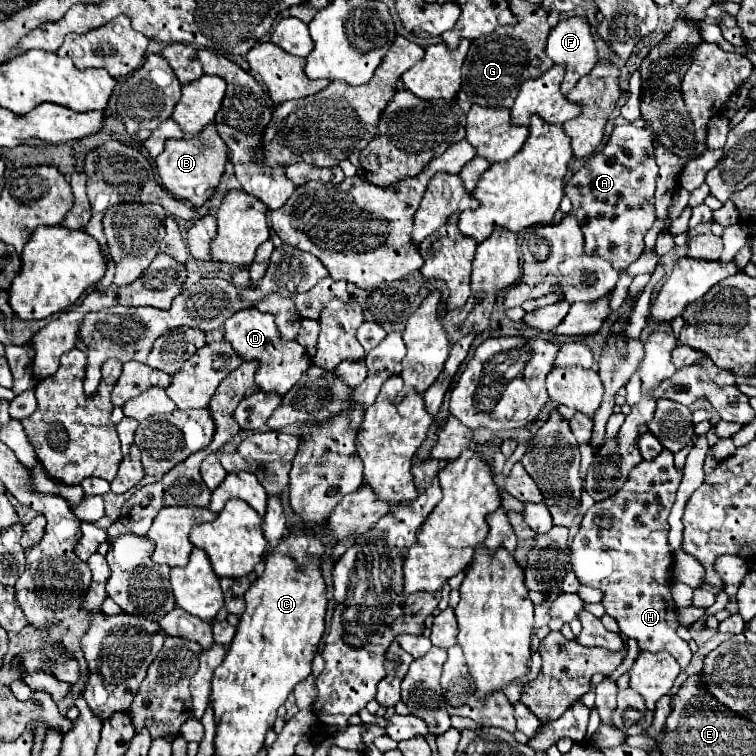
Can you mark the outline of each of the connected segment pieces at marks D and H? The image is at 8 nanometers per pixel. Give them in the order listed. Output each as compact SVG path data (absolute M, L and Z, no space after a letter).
M257 308L239 310L225 322L225 340L233 346L237 356L243 362L255 362L255 386L261 392L275 392L275 394L287 394L291 386L299 382L303 372L311 366L311 360L307 356L307 350L297 340L285 340L281 338L275 316L263 314Z
M663 450L655 460L643 460L615 496L587 510L569 548L571 568L579 582L603 592L605 612L619 622L619 630L637 640L641 650L669 652L685 670L693 654L689 644L677 636L679 620L671 596L673 554L667 540L667 516L681 480L683 470L675 468L673 452Z

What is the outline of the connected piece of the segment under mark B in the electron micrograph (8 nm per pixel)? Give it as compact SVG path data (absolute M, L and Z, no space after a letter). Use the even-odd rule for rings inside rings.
M211 122L209 126L203 128L199 140L187 140L187 138L167 140L165 150L155 158L155 164L157 164L161 184L173 198L187 200L193 206L203 206L219 184L219 178L225 170L225 160L227 160L227 146L217 136L215 124Z

